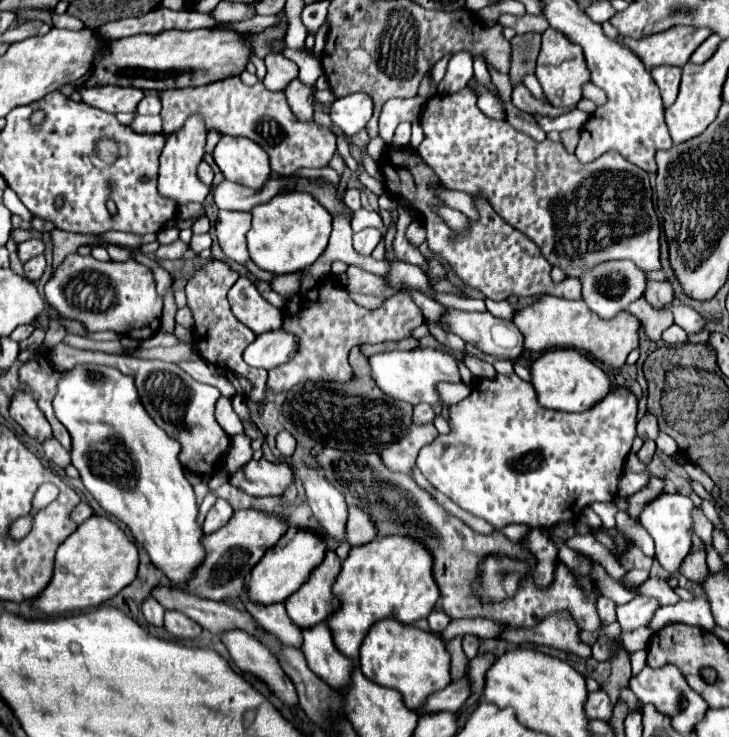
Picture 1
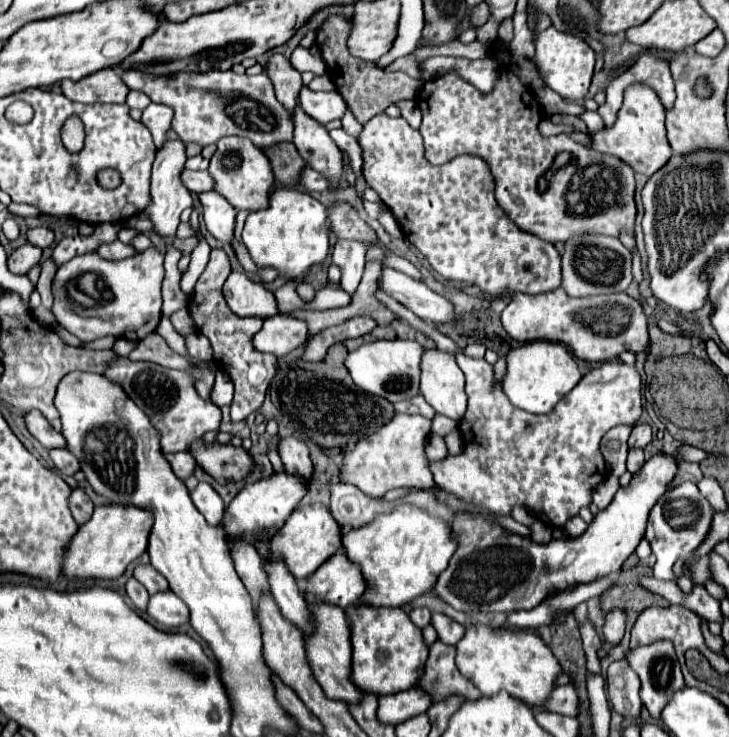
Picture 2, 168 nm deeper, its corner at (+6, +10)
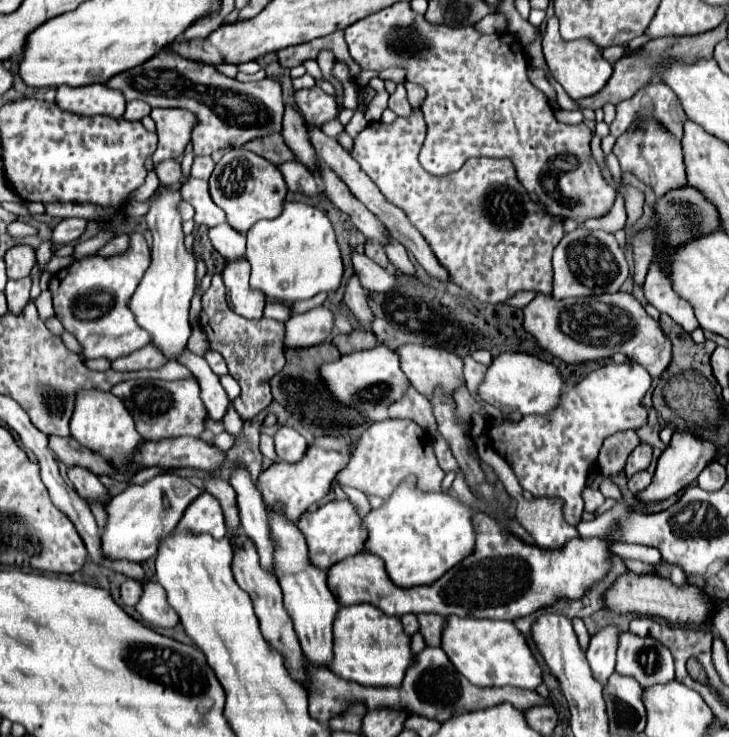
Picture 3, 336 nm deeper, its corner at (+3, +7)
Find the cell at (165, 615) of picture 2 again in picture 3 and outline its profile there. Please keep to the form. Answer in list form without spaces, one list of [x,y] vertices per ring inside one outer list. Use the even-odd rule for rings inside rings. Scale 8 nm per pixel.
[[[155,579],[143,583],[143,595],[137,601],[135,611],[153,627],[175,627],[179,623],[179,615],[169,605],[165,589]]]

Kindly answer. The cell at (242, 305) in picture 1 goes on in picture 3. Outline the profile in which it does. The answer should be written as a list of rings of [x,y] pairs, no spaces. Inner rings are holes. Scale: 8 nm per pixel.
[[[245,257],[237,261],[225,259],[225,269],[221,271],[225,287],[229,291],[231,309],[247,319],[259,319],[265,307],[265,295],[249,287],[249,263]]]

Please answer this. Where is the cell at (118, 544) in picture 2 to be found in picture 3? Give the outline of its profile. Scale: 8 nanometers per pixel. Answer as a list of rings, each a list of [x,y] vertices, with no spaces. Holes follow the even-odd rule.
[[[171,471],[155,475],[145,485],[131,483],[125,491],[115,495],[107,509],[107,527],[101,535],[103,539],[103,553],[109,559],[129,559],[135,563],[145,563],[149,557],[157,555],[157,545],[161,543],[161,537],[167,537],[183,517],[185,509],[193,499],[197,499],[203,493],[203,489],[195,487],[189,479],[179,477]]]

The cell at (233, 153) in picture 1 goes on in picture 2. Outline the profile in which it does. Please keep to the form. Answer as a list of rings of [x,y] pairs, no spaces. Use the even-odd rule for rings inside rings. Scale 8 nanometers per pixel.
[[[220,138],[216,142],[216,152],[210,160],[208,172],[216,182],[216,192],[222,194],[236,210],[262,210],[268,206],[268,192],[274,184],[274,174],[266,154],[258,146],[254,146],[248,138]]]

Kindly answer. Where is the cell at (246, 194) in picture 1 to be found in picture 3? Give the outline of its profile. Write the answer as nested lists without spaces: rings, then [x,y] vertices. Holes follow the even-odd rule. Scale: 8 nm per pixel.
[[[169,159],[169,161],[161,161],[155,165],[155,173],[157,173],[157,179],[163,183],[163,185],[171,185],[171,183],[183,183],[183,175],[181,175],[181,167],[177,161]]]

